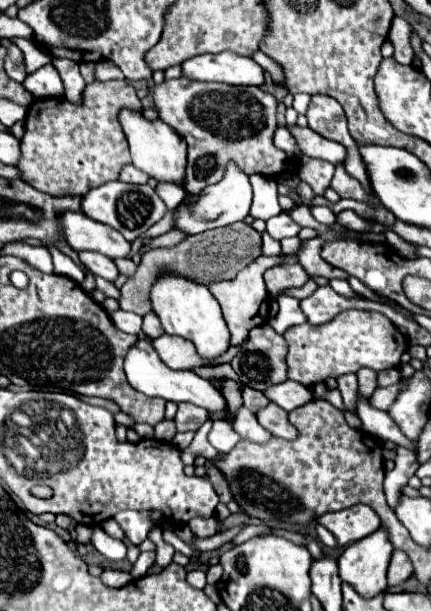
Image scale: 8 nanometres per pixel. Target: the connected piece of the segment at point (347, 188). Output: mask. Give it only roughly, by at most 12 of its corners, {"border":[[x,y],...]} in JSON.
{"border":[[337,165],[331,187],[339,197],[373,201],[355,177]]}

